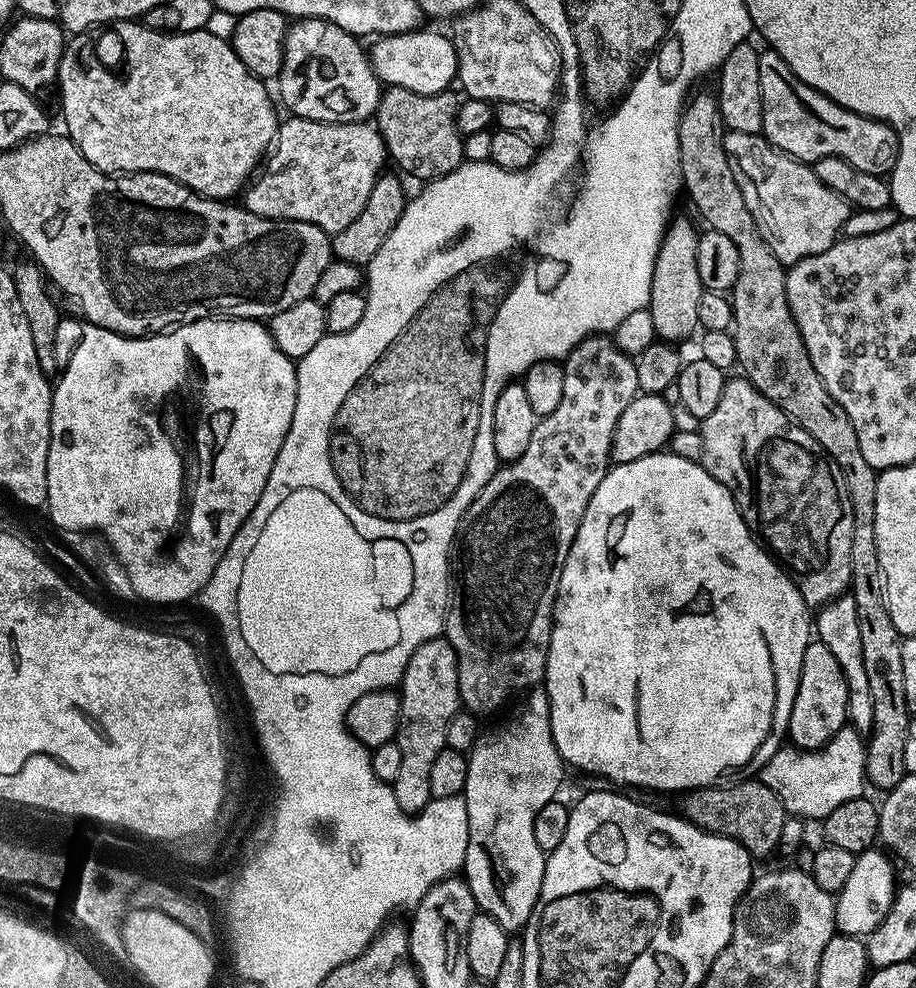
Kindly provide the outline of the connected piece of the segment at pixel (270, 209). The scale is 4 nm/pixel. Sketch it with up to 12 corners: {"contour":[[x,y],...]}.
{"contour":[[288,118],[243,207],[346,230],[385,171],[371,123]]}

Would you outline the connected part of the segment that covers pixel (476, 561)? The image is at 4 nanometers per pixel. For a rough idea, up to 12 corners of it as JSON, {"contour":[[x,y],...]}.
{"contour":[[608,334],[460,519],[463,707],[544,679],[582,514],[640,392]]}

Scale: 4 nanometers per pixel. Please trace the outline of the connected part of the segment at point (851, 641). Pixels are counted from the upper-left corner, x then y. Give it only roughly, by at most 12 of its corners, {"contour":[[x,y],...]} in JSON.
{"contour":[[851,594],[814,616],[819,643],[838,658],[847,723],[871,733],[874,701]]}

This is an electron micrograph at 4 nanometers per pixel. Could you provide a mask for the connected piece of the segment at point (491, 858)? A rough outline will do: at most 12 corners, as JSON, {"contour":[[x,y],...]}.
{"contour":[[548,693],[467,753],[462,876],[509,934],[528,925],[534,836],[566,771]]}

